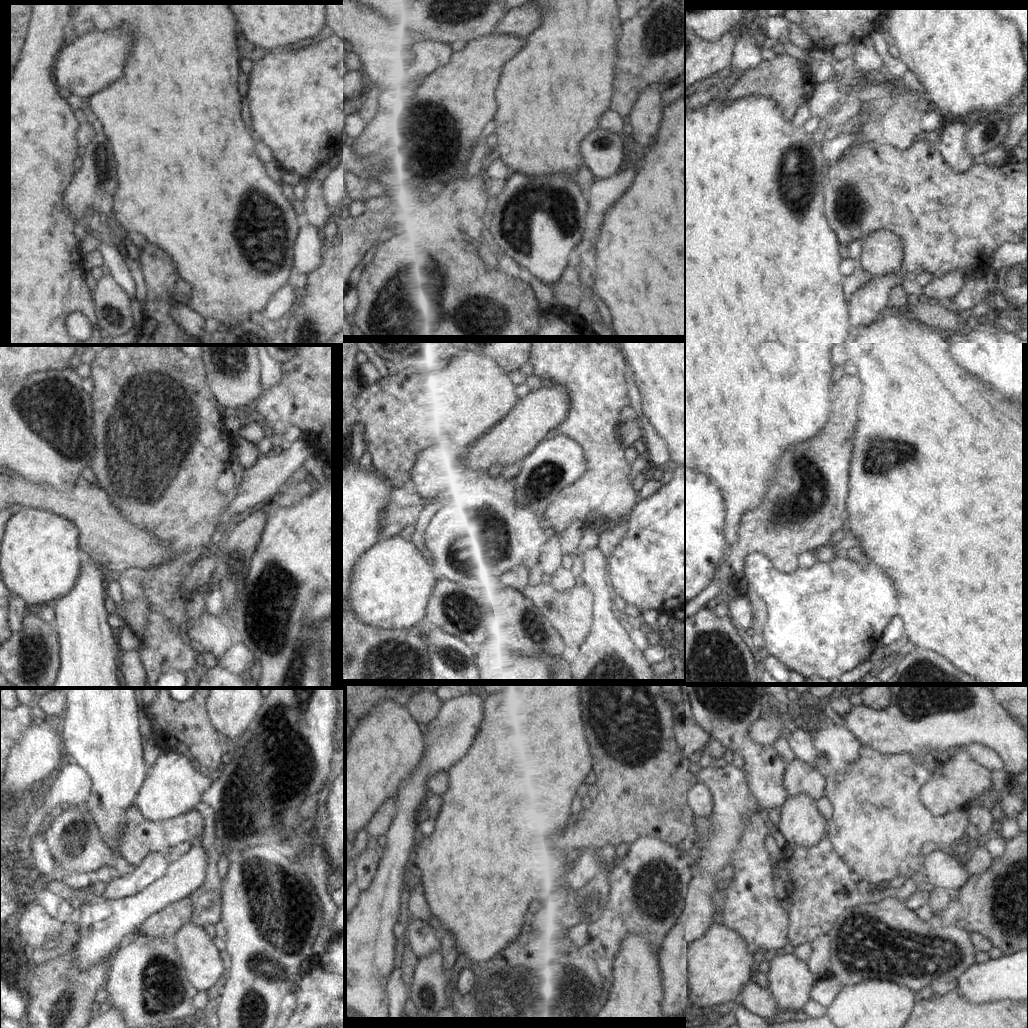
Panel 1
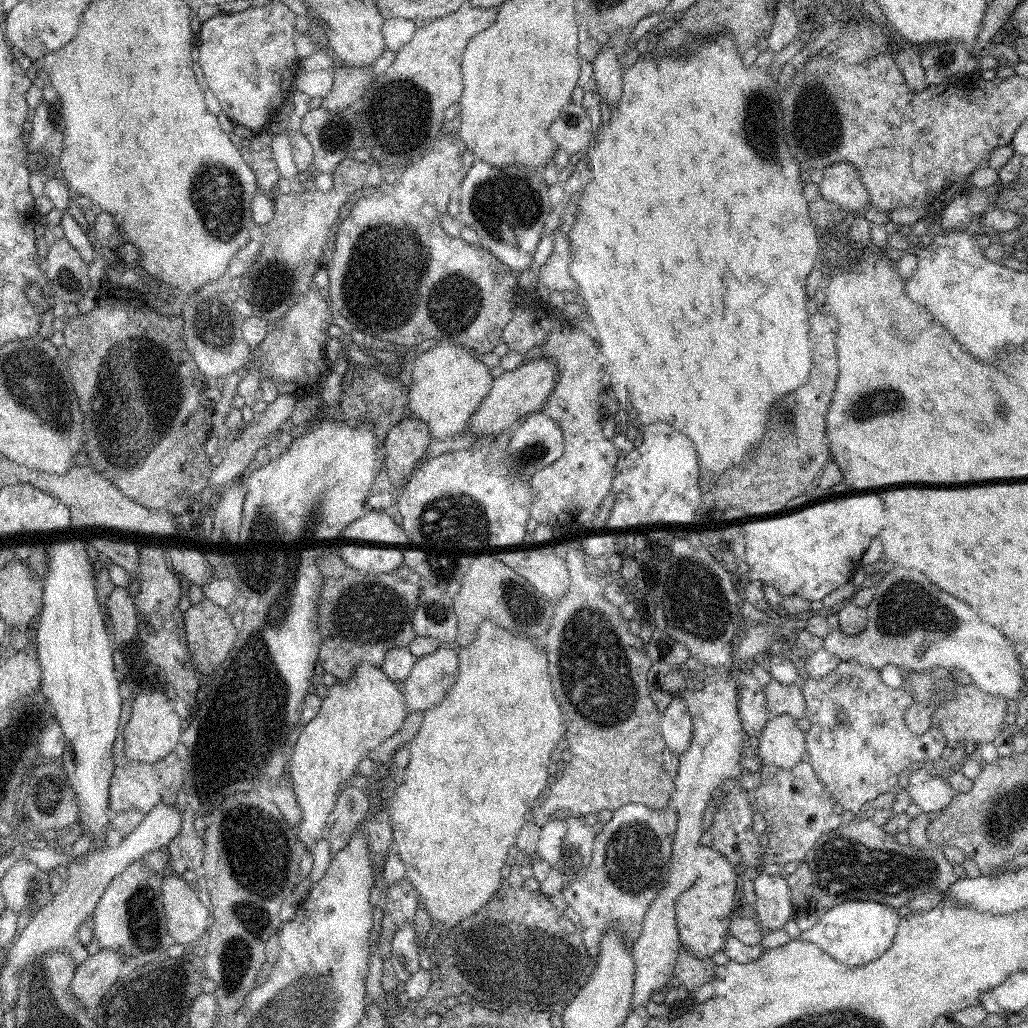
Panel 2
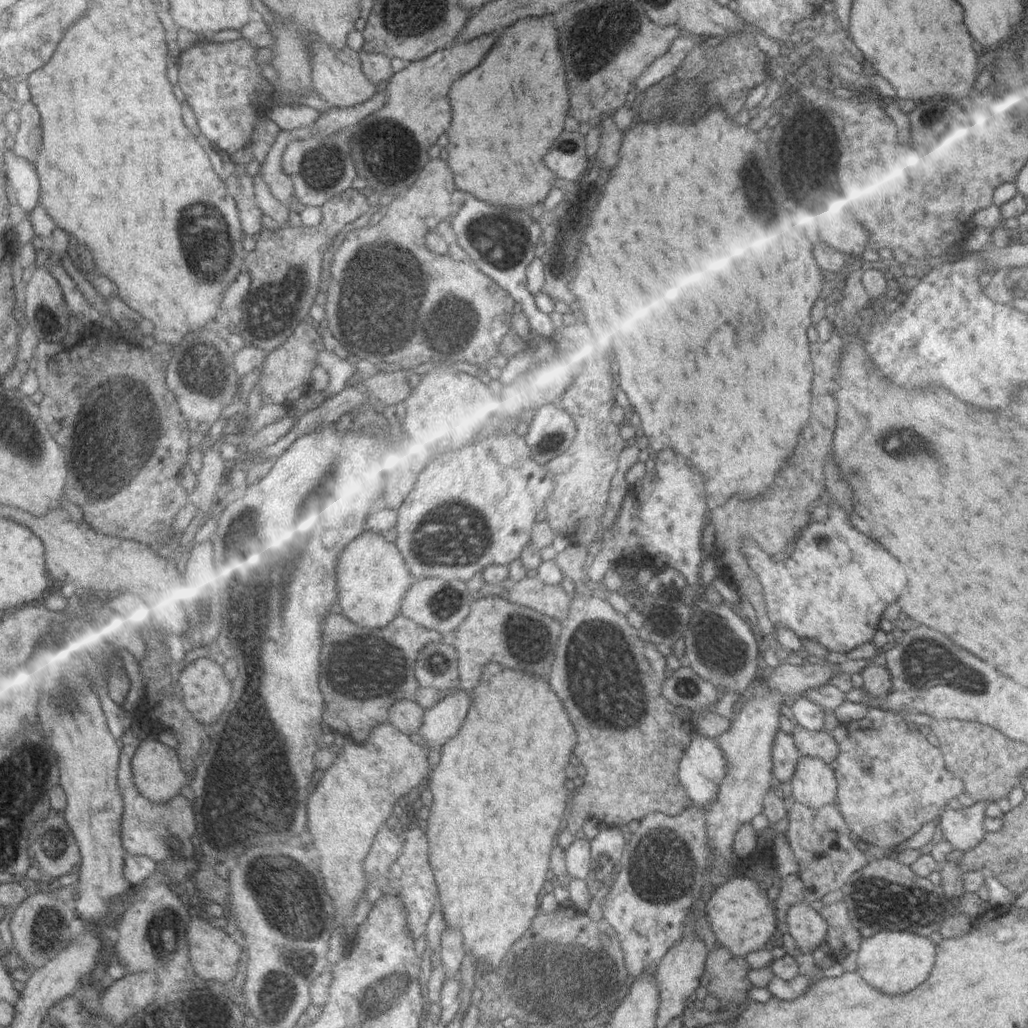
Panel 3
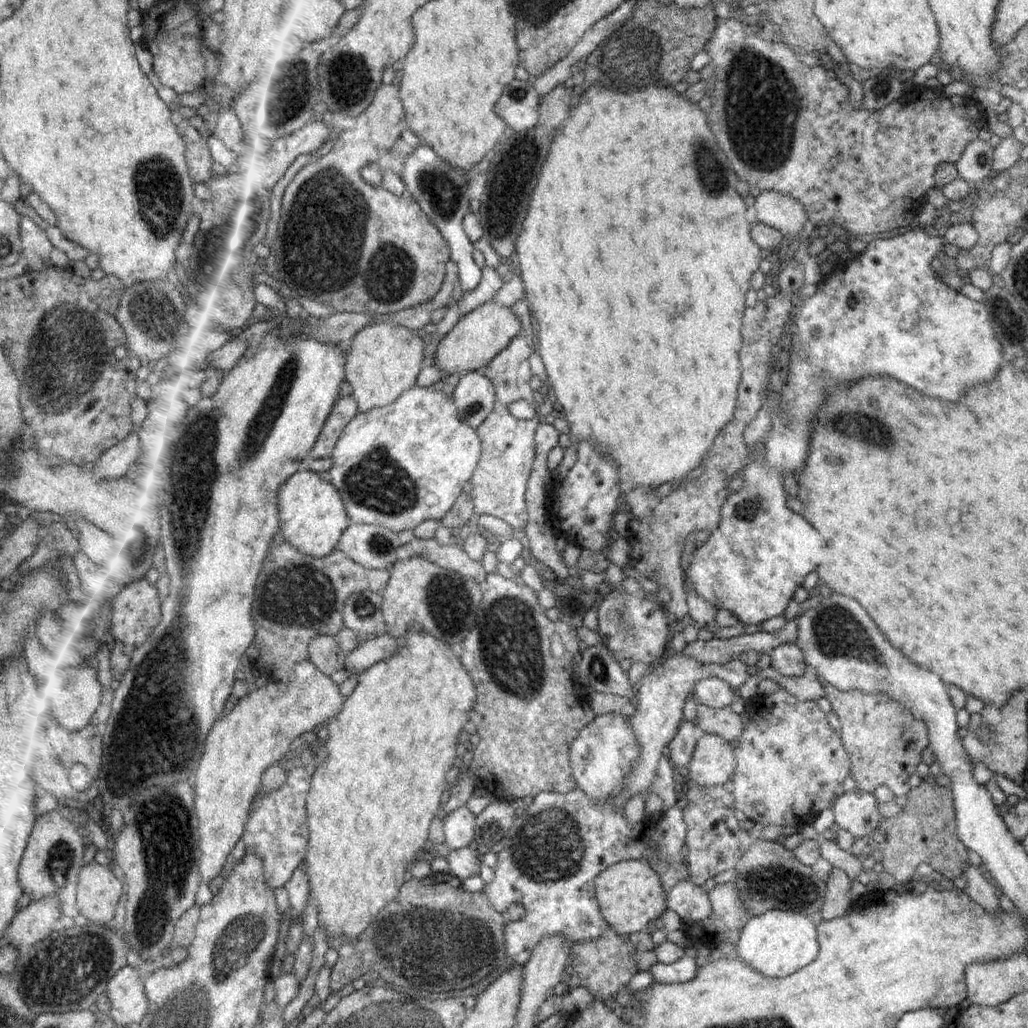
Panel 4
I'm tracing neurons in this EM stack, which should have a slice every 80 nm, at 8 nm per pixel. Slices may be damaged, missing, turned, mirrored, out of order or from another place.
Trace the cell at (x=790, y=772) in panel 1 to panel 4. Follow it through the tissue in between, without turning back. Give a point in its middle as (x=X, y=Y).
(x=730, y=726)

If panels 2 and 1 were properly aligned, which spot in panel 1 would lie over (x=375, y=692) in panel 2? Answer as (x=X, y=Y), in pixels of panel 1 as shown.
(x=402, y=737)

